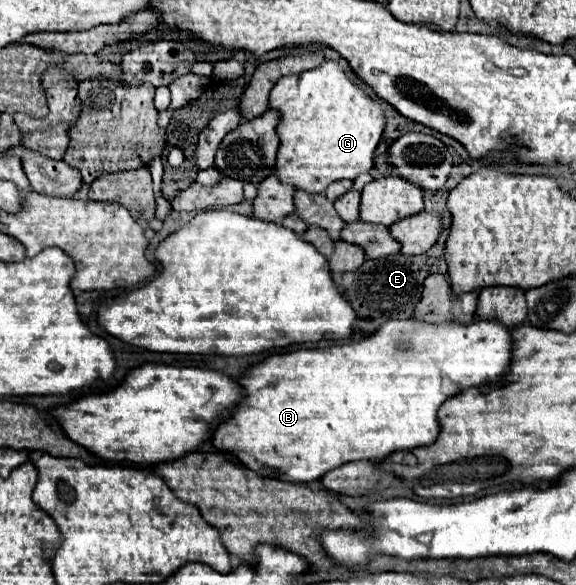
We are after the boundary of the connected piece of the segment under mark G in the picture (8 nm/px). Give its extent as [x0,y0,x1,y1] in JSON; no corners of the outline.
[268,61,386,193]

